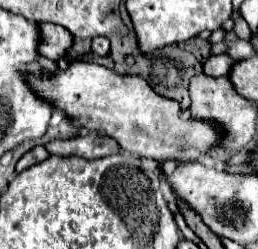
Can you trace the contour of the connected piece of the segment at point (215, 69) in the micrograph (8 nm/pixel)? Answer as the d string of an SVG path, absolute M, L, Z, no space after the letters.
M219 54L219 56L211 56L205 64L203 64L203 72L207 72L209 76L223 76L233 68L235 60L229 54Z

